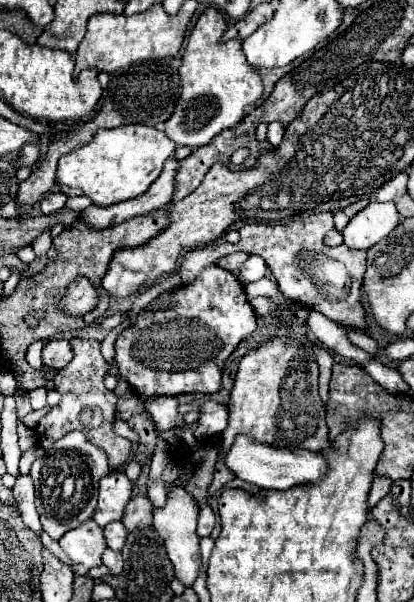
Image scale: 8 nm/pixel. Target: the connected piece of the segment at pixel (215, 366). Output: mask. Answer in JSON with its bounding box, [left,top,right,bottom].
[116,265,256,401]

